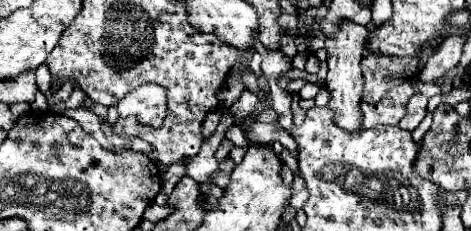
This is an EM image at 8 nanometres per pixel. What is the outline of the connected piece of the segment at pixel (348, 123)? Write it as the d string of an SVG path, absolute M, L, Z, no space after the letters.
M340 20L340 28L336 32L332 32L332 36L326 36L326 50L328 50L326 86L330 90L328 108L334 110L336 126L340 126L348 132L358 132L360 122L362 122L360 100L362 100L364 80L362 80L362 72L360 72L360 60L364 56L364 44L368 42L368 32L372 32L370 26L352 24L352 20Z

